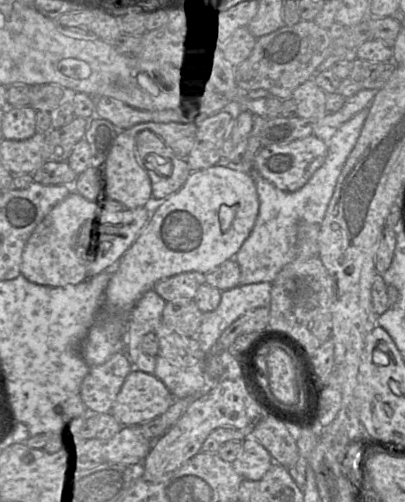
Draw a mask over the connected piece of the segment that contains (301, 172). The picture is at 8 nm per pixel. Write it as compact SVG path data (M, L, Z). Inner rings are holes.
M310 135L286 145L271 145L261 148L253 160L253 171L278 189L295 192L302 188L322 166L327 153L327 144L316 136Z

